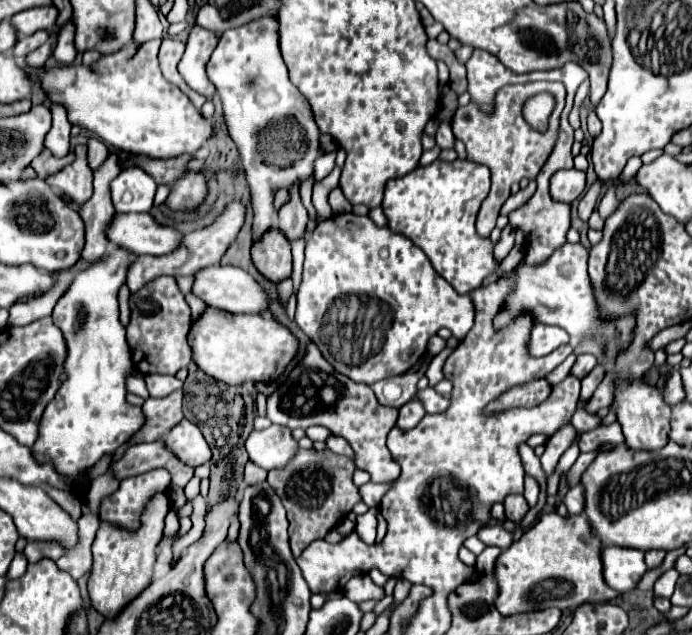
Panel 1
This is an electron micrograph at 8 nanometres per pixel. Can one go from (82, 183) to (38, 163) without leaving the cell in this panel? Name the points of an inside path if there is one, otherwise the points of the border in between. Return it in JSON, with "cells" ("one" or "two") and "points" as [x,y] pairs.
{"cells":"two","points":[[45,180],[45,178],[49,174],[57,173],[66,165],[69,165],[73,161],[72,155]]}

